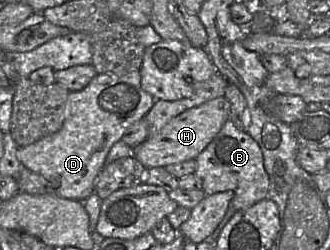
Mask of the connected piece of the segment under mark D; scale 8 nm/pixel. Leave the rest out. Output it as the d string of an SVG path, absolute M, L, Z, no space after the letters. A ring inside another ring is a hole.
M136 70L124 75L97 74L82 90L69 92L62 128L34 144L18 147L17 159L24 167L44 176L50 182L56 195L84 202L95 193L96 180L106 165L106 158L111 147L121 141L125 132L135 122L145 118L153 105L154 98L141 87L140 71Z

